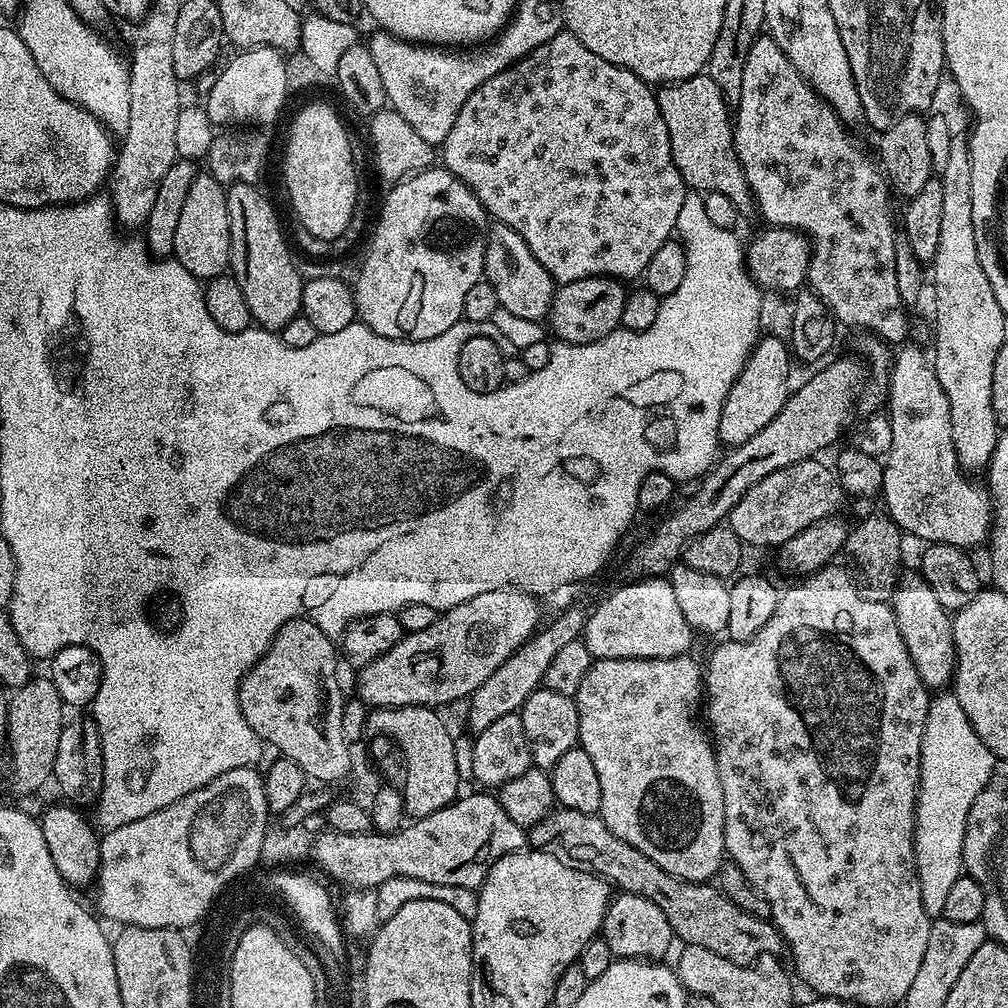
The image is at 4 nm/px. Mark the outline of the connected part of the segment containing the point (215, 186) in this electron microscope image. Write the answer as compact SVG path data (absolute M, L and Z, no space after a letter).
M197 174L190 185L186 202L182 205L182 214L178 214L178 231L174 233L172 256L201 282L223 276L229 271L232 243L228 194L225 185L218 183L213 176Z

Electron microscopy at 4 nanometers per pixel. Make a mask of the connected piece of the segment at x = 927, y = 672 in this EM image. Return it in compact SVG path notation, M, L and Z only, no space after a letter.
M913 574L909 580L901 579L890 601L892 614L906 644L906 650L914 662L914 670L922 678L924 687L940 690L944 683L953 679L956 670L956 647L952 637L952 616L934 598L934 590L919 575Z

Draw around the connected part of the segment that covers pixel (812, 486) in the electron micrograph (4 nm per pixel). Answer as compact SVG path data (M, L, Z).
M813 458L774 470L774 474L766 474L762 482L750 486L750 490L742 494L738 506L730 510L726 521L727 527L738 534L741 544L772 550L833 515L832 511L840 504L842 489L835 471L820 462Z

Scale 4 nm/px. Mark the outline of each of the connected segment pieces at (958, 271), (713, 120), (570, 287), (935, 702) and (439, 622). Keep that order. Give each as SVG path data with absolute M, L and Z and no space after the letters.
M960 134L953 135L952 141L950 142L950 155L947 157L946 168L944 172L939 173L938 177L943 191L942 230L939 231L937 253L934 254L930 261L930 267L932 267L930 284L932 280L932 292L936 295L936 360L934 356L934 367L938 382L942 386L942 390L946 394L946 398L950 404L950 434L954 442L956 457L958 458L961 469L972 473L978 471L979 468L980 471L987 469L988 463L992 460L994 450L998 447L998 425L994 418L994 406L990 406L990 378L994 378L994 354L998 354L998 350L1006 342L1006 336L1004 336L1004 320L1006 320L1006 314L1002 310L1002 306L998 306L998 298L994 298L994 290L990 286L990 278L986 278L986 270L982 270L982 262L978 262L978 246L974 246L974 218L970 211L970 154L968 153L967 139L963 135L961 137Z
M706 74L691 76L676 84L665 84L655 93L656 101L670 134L670 150L678 174L682 174L685 185L698 193L717 192L726 194L741 214L753 207L752 190L749 188L742 166L736 157L732 141L734 127L730 115L729 101L724 99L722 90Z
M591 276L559 285L552 294L552 309L547 314L546 324L552 327L557 341L566 344L598 342L620 327L625 295L625 285L611 276Z
M936 694L929 699L928 709L926 710L926 722L922 730L922 746L920 747L920 786L916 790L916 830L914 833L916 838L916 869L918 870L918 882L922 890L922 906L930 918L943 917L944 911L942 910L942 905L946 902L946 897L948 897L950 889L954 886L954 882L958 882L958 878L964 872L962 846L964 845L964 835L966 834L966 818L970 814L970 806L974 806L974 798L978 798L978 794L986 786L988 779L992 777L992 770L998 763L997 757L993 756L992 751L984 745L982 738L978 738L974 726L970 726L970 718L966 718L966 710L962 710L962 706L958 702L956 695L940 695L944 694Z
M509 586L441 611L426 630L405 634L386 654L359 669L355 695L373 709L463 701L534 635L541 623L536 604L532 593Z

